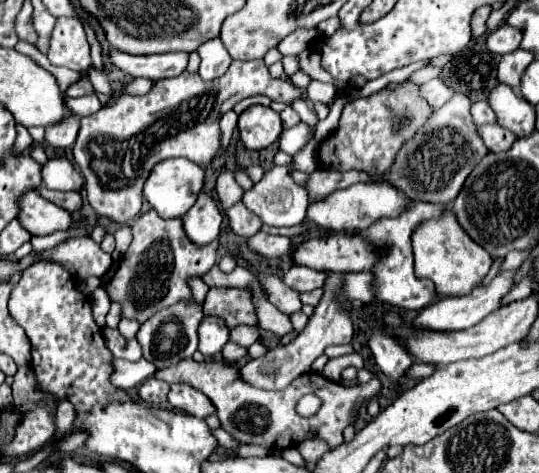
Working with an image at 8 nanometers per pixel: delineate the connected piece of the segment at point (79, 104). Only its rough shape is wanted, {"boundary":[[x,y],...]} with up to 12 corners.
{"boundary":[[64,95],[66,107],[80,117],[102,107],[98,95],[72,98]]}

